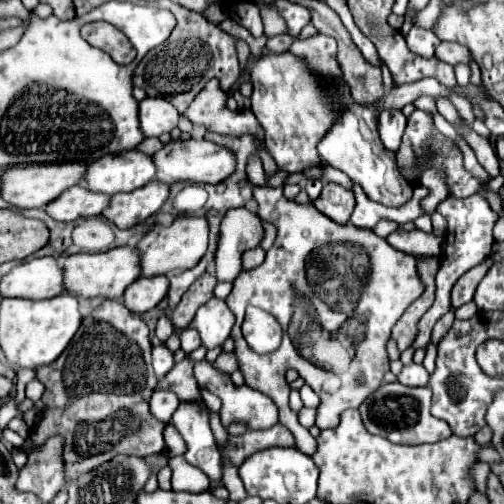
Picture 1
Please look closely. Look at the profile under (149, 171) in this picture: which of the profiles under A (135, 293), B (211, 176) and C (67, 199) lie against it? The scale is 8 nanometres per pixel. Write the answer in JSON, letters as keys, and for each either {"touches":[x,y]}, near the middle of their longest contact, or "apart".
{"A":"apart","B":{"touches":[155,166]},"C":{"touches":[95,190]}}

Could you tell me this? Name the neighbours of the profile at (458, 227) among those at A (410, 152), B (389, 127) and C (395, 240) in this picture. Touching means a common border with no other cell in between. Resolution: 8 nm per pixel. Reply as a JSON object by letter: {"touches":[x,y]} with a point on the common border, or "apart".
{"A":{"touches":[463,197]},"B":"apart","C":{"touches":[443,247]}}

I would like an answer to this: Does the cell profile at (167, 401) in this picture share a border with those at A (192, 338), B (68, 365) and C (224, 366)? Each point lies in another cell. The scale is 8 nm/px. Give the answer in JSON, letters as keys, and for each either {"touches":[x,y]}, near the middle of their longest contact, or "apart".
{"A":"apart","B":{"touches":[151,413]},"C":"apart"}

